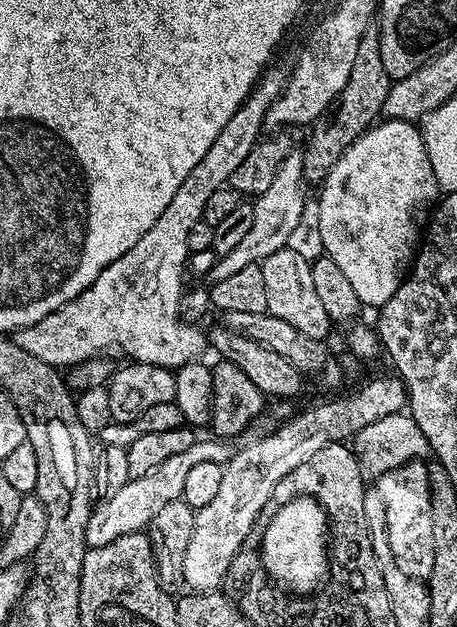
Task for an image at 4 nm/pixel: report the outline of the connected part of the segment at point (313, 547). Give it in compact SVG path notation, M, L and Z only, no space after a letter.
M297 495L287 499L288 502L279 508L269 522L260 543L261 565L264 566L269 577L291 593L306 596L315 592L325 581L330 557L330 531L328 528L327 511L325 507L308 495Z

